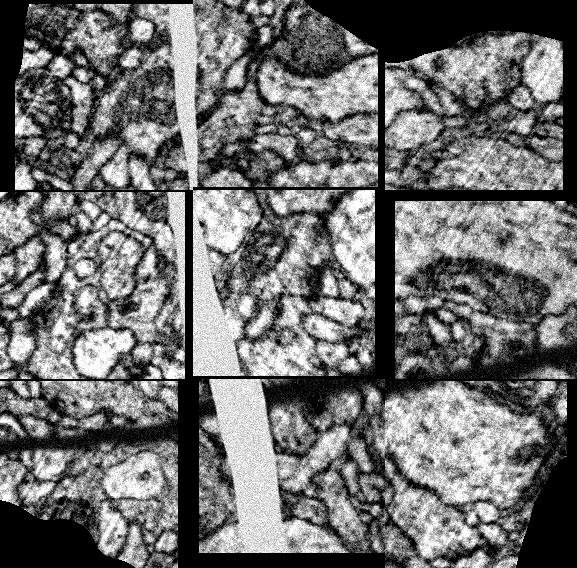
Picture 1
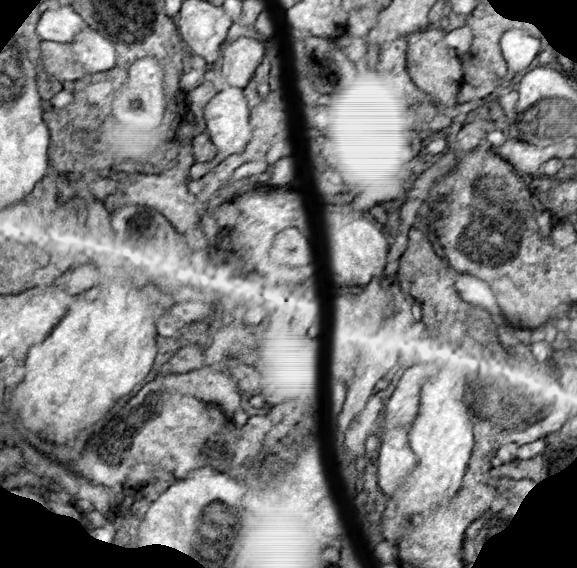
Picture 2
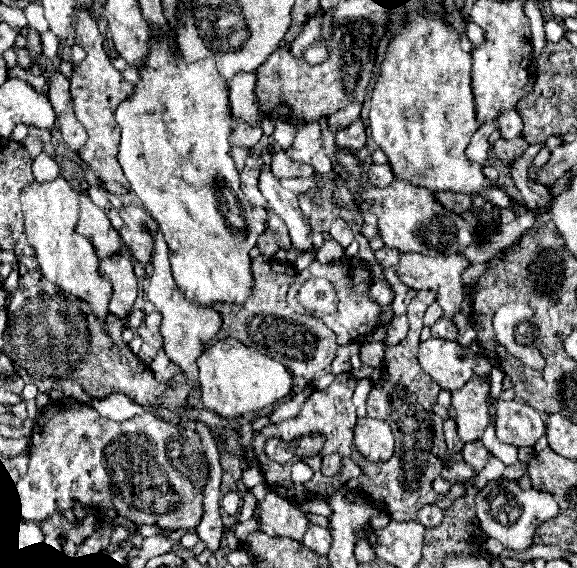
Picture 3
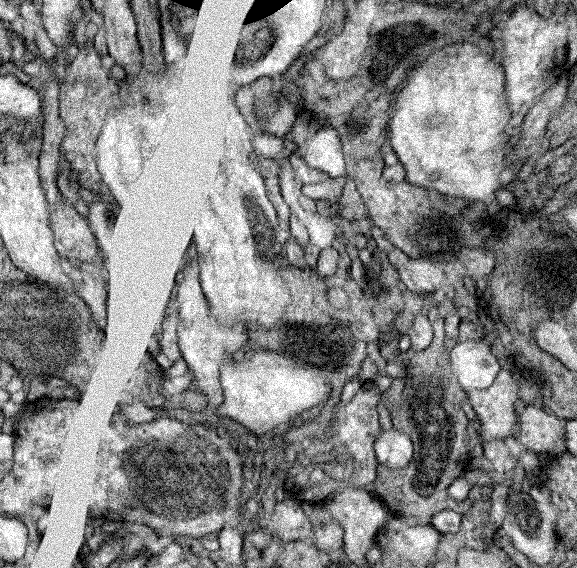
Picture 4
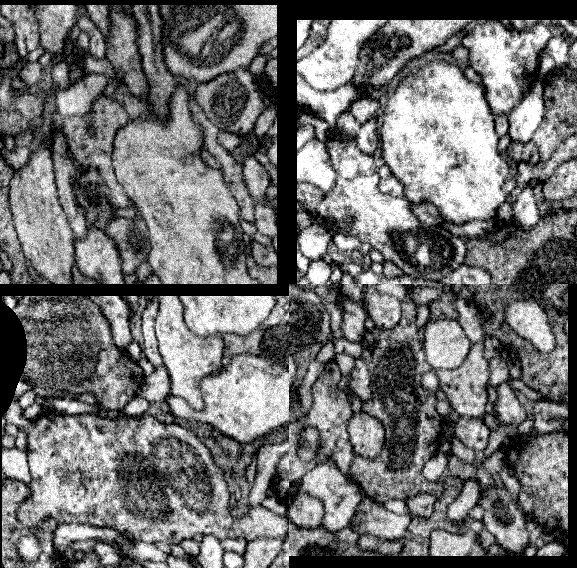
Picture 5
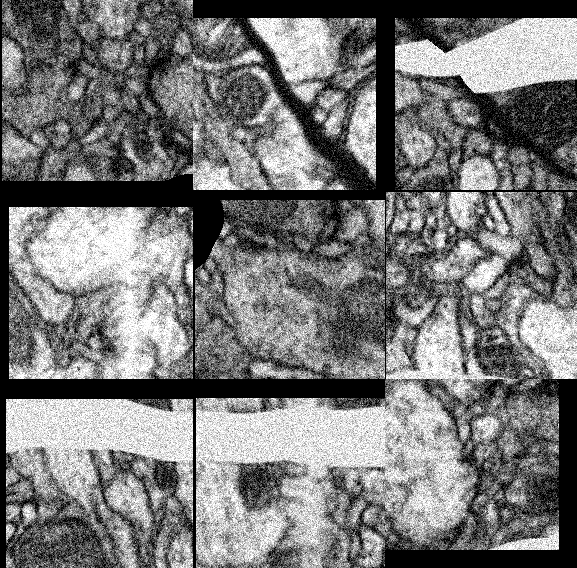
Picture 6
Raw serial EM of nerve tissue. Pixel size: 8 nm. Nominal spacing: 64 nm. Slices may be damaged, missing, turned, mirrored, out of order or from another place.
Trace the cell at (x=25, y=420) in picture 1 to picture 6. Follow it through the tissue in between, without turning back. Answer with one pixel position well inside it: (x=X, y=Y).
(x=119, y=55)

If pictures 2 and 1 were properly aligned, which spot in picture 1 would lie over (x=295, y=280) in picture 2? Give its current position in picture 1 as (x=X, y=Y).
(x=310, y=314)

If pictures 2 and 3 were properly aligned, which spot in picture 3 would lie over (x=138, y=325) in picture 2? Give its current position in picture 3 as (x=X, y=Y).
(x=404, y=147)

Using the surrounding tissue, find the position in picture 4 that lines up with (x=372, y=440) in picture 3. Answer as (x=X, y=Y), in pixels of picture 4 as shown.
(x=391, y=446)

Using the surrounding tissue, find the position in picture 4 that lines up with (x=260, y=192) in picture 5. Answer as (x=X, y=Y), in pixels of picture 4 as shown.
(x=293, y=195)

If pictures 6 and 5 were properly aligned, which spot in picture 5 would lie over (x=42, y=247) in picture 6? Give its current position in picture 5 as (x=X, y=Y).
(x=221, y=400)

